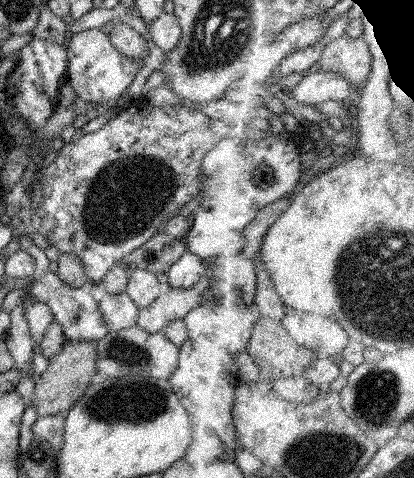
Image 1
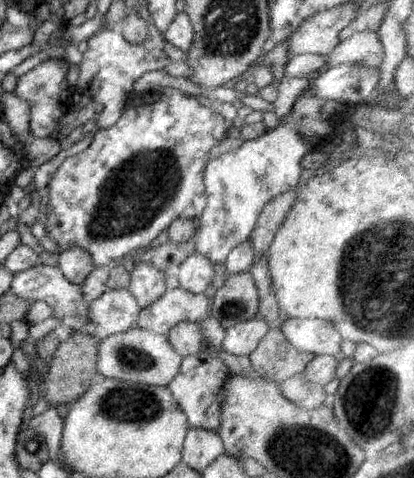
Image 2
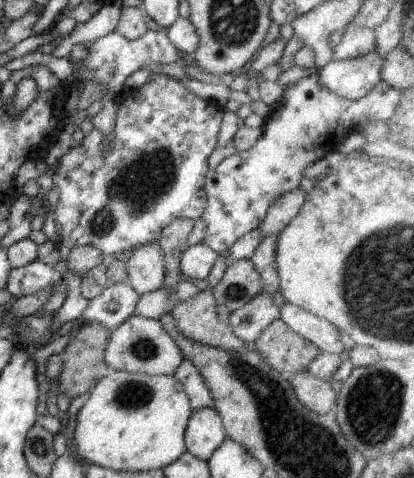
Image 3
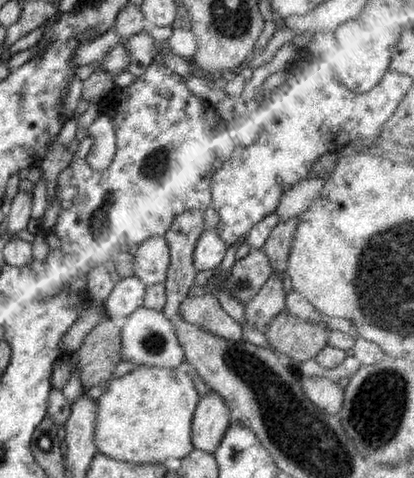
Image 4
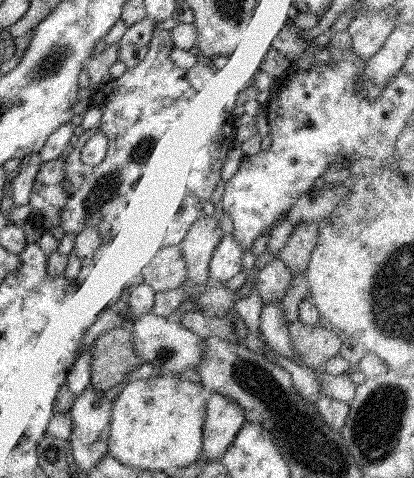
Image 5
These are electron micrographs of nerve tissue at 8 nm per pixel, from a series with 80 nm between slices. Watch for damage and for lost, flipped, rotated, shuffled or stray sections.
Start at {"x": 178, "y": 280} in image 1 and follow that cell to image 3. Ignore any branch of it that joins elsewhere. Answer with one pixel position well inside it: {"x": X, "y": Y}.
{"x": 196, "y": 262}

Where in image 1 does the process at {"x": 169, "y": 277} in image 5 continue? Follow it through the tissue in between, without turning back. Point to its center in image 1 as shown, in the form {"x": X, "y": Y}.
{"x": 142, "y": 286}

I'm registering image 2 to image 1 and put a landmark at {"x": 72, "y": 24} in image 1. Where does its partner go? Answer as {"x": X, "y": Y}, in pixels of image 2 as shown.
{"x": 83, "y": 27}

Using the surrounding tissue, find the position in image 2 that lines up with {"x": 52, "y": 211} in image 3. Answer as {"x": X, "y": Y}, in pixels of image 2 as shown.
{"x": 53, "y": 212}

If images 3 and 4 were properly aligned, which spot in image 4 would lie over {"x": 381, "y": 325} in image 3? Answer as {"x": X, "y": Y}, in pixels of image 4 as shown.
{"x": 386, "y": 322}

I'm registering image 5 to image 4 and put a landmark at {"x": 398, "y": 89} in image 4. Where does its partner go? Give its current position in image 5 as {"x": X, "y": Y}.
{"x": 409, "y": 102}

